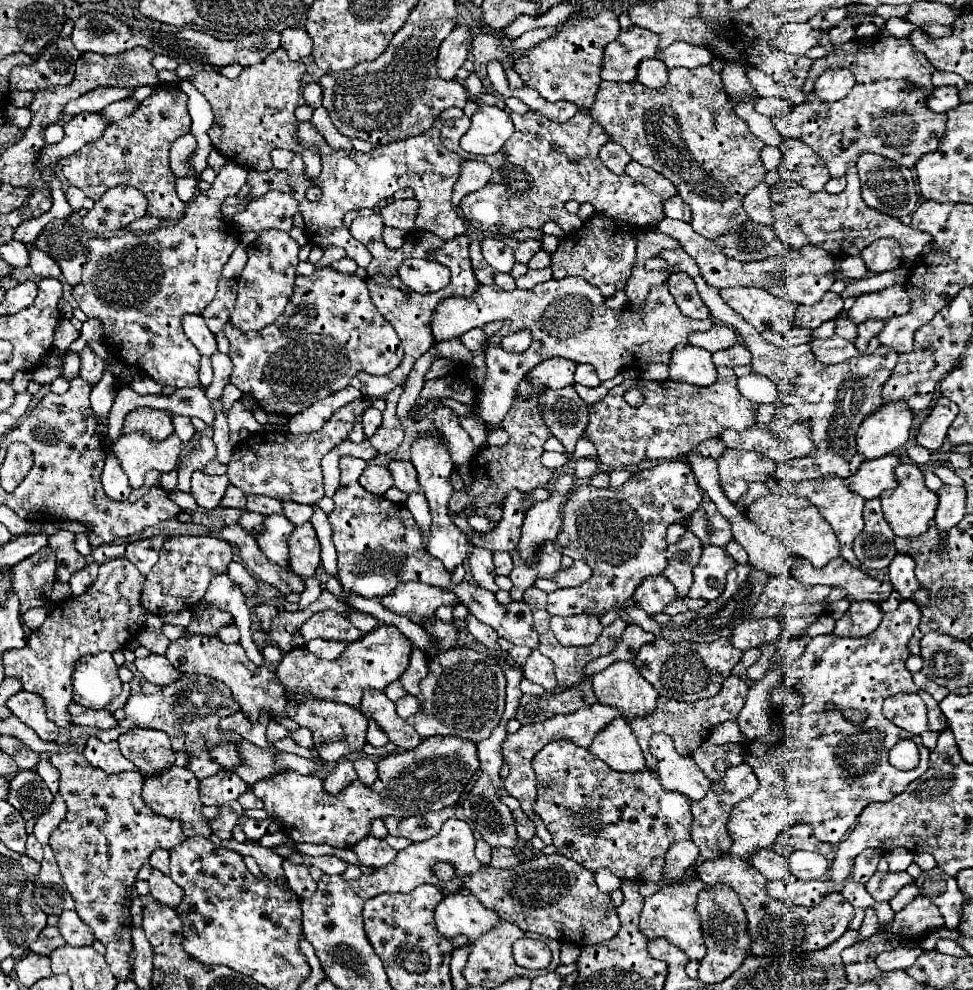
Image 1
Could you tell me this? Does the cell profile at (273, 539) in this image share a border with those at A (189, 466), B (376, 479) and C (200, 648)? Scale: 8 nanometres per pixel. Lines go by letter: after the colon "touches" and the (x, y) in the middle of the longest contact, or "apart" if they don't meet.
A: apart
B: apart
C: apart

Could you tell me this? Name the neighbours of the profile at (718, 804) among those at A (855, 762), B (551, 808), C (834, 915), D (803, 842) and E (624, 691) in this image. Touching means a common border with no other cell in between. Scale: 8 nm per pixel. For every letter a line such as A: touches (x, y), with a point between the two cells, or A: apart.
A: touches (738, 802)
B: touches (691, 820)
C: touches (716, 856)
D: apart
E: apart

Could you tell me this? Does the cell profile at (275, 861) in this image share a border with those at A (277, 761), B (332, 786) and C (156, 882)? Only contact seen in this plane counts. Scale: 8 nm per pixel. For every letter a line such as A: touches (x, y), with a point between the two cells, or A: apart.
A: apart
B: apart
C: apart

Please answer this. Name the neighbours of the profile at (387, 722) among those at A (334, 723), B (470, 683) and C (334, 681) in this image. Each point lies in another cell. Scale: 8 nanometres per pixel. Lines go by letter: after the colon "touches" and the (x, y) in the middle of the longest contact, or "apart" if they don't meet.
A: touches (362, 713)
B: touches (413, 728)
C: touches (364, 692)

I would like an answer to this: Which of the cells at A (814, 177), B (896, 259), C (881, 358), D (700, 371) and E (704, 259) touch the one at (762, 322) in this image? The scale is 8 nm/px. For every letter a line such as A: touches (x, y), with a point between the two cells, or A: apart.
A: apart
B: apart
C: touches (736, 312)
D: apart
E: touches (764, 289)

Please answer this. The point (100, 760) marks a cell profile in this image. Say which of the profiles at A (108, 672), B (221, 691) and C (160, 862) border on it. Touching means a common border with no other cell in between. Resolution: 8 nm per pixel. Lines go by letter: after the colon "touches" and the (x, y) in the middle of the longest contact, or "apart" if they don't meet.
A: apart
B: touches (102, 740)
C: apart

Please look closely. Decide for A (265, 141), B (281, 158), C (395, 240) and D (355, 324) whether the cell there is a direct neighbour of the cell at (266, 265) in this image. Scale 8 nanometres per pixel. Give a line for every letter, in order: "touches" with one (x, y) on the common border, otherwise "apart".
A: apart
B: apart
C: apart
D: touches (272, 322)

